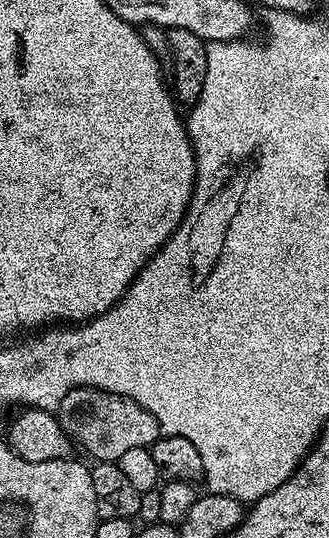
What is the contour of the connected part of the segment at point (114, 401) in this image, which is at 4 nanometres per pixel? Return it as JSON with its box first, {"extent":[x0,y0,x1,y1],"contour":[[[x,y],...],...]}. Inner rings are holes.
{"extent":[55,389,162,463],"contour":[[[102,389],[67,391],[55,416],[74,446],[86,449],[97,463],[117,463],[136,449],[148,450],[162,436],[161,424],[139,403]]]}

